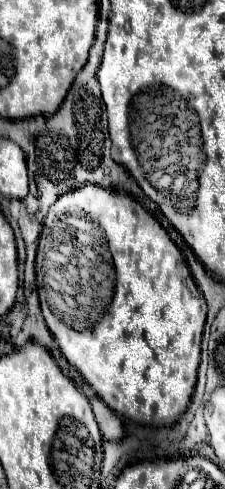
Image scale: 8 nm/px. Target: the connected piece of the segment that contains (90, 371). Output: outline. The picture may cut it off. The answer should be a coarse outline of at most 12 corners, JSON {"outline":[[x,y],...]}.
{"outline":[[129,194],[45,216],[37,288],[119,416],[187,410],[207,302]]}

